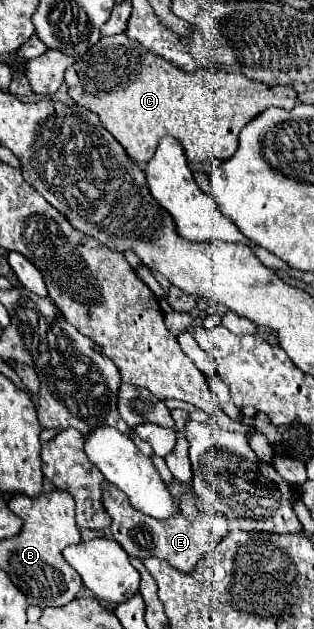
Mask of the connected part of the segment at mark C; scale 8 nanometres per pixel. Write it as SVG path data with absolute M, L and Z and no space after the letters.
M125 35L101 37L87 55L67 69L65 85L69 97L77 105L93 111L103 127L123 145L125 153L139 165L151 159L159 139L165 135L181 143L187 161L225 161L237 149L239 131L257 113L267 107L293 109L297 99L289 87L253 85L225 71L199 69L195 73L183 73Z

